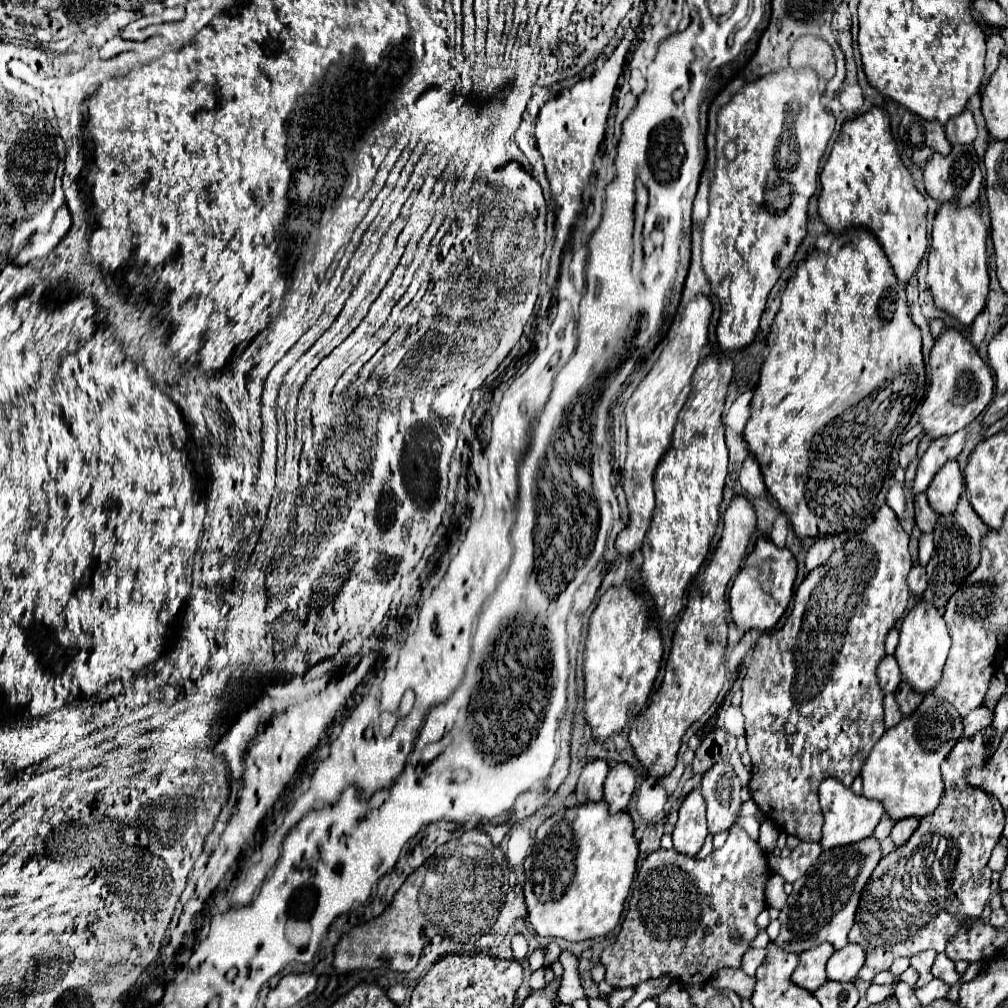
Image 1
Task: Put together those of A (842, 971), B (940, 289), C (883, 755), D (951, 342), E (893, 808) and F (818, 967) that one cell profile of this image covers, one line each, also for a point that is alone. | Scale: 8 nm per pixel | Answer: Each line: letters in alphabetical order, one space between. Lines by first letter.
A
B
C E
D
F

